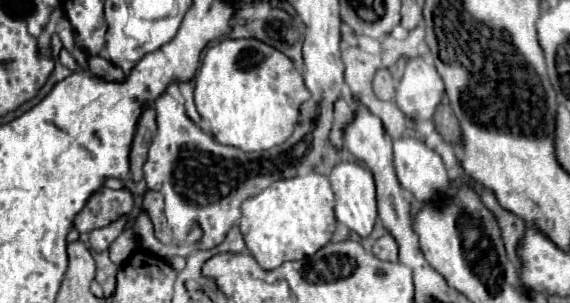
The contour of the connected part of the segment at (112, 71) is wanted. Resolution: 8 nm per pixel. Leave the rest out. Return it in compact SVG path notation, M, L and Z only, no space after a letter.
M88 56L88 64L90 64L90 72L98 78L104 78L108 82L124 82L126 80L124 72L118 66L114 66L112 62L108 62L100 56Z

